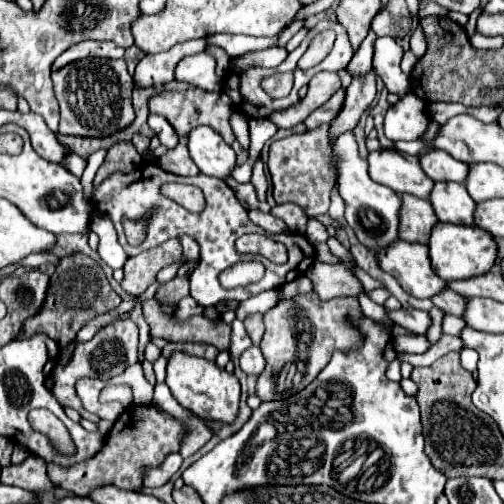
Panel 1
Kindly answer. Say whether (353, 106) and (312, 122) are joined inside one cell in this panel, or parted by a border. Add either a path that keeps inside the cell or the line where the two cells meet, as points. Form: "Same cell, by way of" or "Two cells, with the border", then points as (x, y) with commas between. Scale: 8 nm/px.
Two cells, with the border (329, 124), (331, 124), (331, 122), (340, 114), (340, 111), (343, 111), (346, 89)

